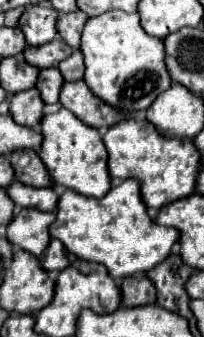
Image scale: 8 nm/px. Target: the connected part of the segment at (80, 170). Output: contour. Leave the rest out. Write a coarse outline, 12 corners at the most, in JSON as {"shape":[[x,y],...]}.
{"shape":[[70,110],[44,114],[52,184],[102,198],[110,190],[102,136]]}

